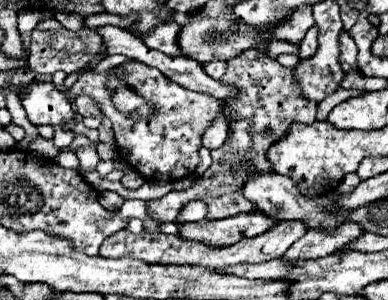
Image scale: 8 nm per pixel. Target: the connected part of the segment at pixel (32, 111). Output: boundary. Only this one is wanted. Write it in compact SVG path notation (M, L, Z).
M30 81L20 93L20 99L30 123L34 125L66 127L74 119L72 103L52 83Z

